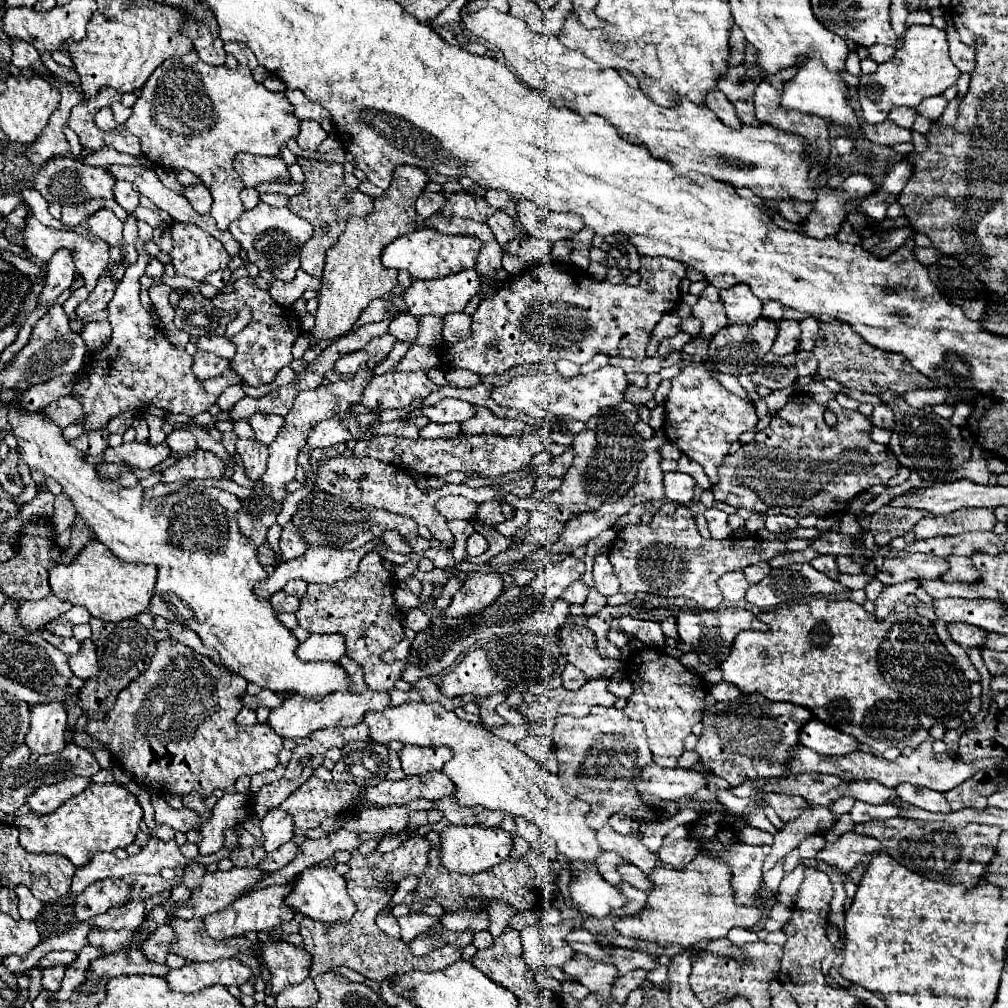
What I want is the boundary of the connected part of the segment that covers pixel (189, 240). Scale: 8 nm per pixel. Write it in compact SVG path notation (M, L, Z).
M190 223L172 225L172 265L178 275L204 281L206 275L228 267L228 253L218 239Z

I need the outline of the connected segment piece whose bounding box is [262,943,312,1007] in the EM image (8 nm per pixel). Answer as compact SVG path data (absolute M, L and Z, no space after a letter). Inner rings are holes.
M268 943L262 947L262 959L268 963L272 979L272 1007L274 1007L274 997L286 987L286 985L296 985L302 979L308 977L310 971L310 955L306 953L304 947L294 947L290 943Z

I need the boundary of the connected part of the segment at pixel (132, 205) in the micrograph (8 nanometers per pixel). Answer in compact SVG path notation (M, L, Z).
M116 181L114 197L116 197L116 203L120 207L124 207L128 213L134 213L138 203L140 203L138 187L134 183L128 183L128 181Z

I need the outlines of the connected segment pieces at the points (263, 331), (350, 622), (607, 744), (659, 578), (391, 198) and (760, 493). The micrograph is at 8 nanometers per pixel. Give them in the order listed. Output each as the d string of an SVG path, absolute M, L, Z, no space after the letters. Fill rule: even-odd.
M264 291L264 297L256 297L256 307L252 309L252 319L250 323L236 335L232 337L236 345L236 355L230 359L230 369L242 377L242 383L250 387L260 387L266 383L272 383L276 373L290 365L292 357L292 345L294 339L302 333L300 323L296 323L294 311L290 307L278 305L268 291Z
M366 553L358 571L350 579L336 581L332 585L310 583L306 597L300 599L296 617L298 623L310 633L346 635L346 655L362 663L364 679L374 691L392 689L394 681L402 675L402 669L406 669L406 661L394 661L388 665L380 657L404 639L404 627L400 623L400 611L394 605L392 573L384 567L382 557L376 553Z
M594 707L586 717L558 717L554 725L554 745L558 761L558 777L568 795L584 799L592 807L592 825L606 821L614 813L634 815L634 819L650 821L654 811L642 803L636 793L642 767L652 761L642 723L624 715L616 707Z
M678 507L674 515L656 511L646 525L626 525L610 547L610 563L620 579L620 593L656 593L664 597L686 597L698 603L698 609L716 609L722 595L716 579L728 571L742 571L748 565L770 561L784 553L782 541L764 541L758 537L732 537L724 541L704 539L688 507Z
M398 165L392 175L392 185L380 199L374 199L374 209L366 217L350 217L338 243L328 249L322 275L322 289L318 297L316 325L312 329L312 343L322 339L336 339L352 329L362 309L372 299L386 297L398 285L398 271L386 269L380 263L380 253L394 239L416 231L416 199L424 191L428 175L424 169L412 165Z
M796 393L792 399L772 417L770 425L756 433L754 441L740 447L734 455L728 455L720 465L720 481L714 485L716 501L724 501L734 507L746 507L764 515L788 515L794 519L816 515L844 515L848 511L848 503L864 493L872 485L888 483L898 471L898 459L894 457L888 445L880 445L872 441L872 419L864 417L860 411L842 409L836 401L828 405L818 405L806 393ZM824 409L830 409L838 415L838 423L828 427L824 421Z

